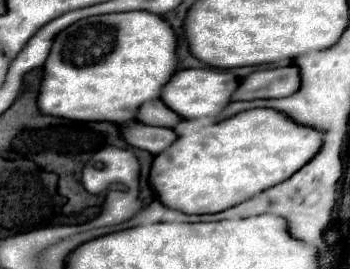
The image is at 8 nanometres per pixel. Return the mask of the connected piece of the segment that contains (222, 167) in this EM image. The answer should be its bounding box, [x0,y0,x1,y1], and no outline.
[150,110,322,214]

